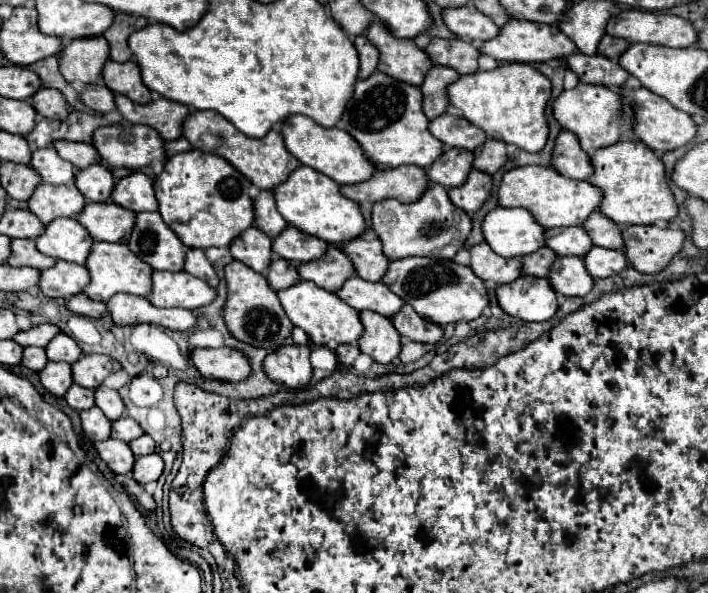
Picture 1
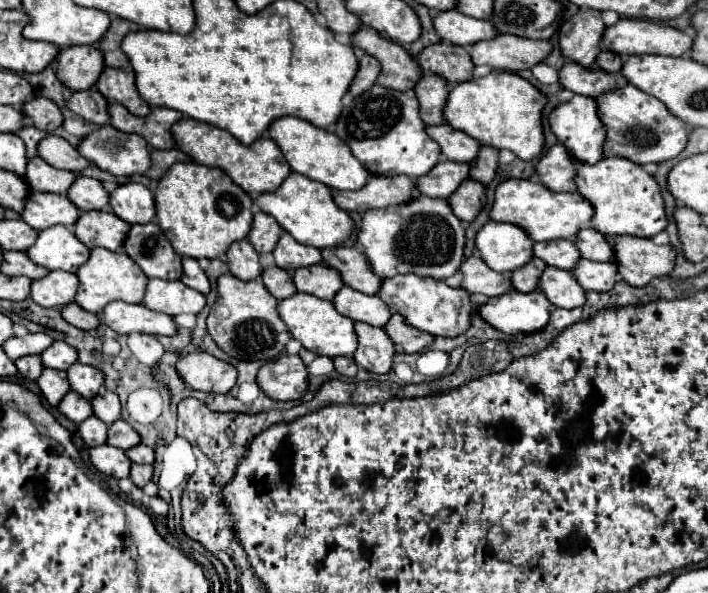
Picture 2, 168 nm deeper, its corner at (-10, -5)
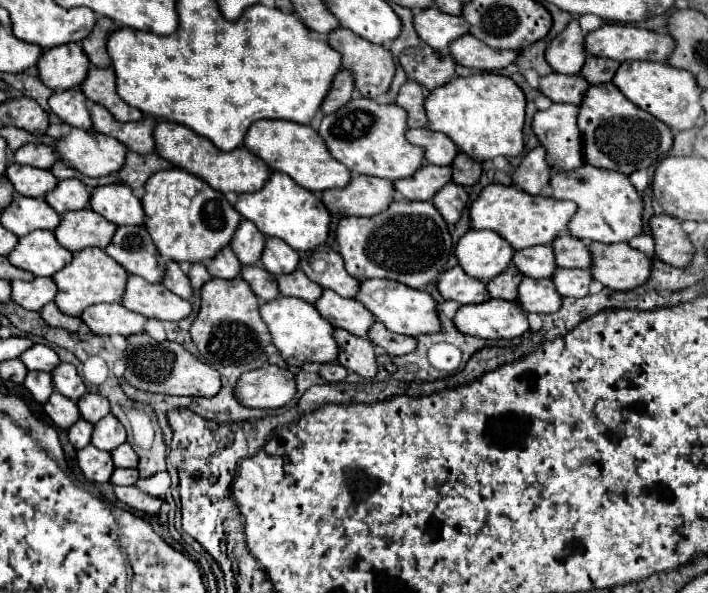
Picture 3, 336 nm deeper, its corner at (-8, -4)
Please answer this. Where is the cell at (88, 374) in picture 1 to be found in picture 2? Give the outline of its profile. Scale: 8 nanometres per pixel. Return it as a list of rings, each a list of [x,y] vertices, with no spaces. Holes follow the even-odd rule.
[[[74,363],[66,373],[68,373],[70,389],[80,393],[86,399],[92,399],[104,383],[104,375],[98,369],[90,367],[90,365]]]

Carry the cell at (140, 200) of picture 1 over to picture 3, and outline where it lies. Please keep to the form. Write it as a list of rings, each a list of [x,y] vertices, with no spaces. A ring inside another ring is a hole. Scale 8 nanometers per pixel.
[[[108,184],[92,192],[90,208],[118,226],[144,224],[144,208],[126,184]]]

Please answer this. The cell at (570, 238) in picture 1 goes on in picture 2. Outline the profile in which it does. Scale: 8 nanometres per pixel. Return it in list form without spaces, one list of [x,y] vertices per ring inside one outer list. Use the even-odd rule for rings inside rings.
[[[568,239],[534,243],[532,253],[534,257],[542,259],[548,267],[556,267],[556,269],[570,269],[578,261],[578,251],[574,251],[574,241]]]

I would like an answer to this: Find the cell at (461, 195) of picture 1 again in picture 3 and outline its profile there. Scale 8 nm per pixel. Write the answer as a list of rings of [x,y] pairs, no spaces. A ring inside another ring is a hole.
[[[446,184],[436,196],[434,196],[434,204],[438,208],[438,212],[444,216],[444,220],[448,224],[456,224],[462,216],[462,210],[466,208],[466,202],[468,202],[468,190],[460,184]]]

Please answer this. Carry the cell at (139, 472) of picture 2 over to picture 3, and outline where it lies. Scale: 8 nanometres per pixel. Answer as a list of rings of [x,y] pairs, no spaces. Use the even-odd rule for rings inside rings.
[[[116,468],[110,482],[116,486],[134,486],[138,480],[138,470],[136,468]]]

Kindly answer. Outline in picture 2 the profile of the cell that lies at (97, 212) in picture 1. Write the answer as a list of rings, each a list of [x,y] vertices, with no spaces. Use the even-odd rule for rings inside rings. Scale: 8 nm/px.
[[[84,211],[74,225],[74,235],[88,249],[104,247],[110,251],[118,251],[118,247],[122,247],[126,239],[126,231],[130,231],[130,225],[122,223],[108,211]]]

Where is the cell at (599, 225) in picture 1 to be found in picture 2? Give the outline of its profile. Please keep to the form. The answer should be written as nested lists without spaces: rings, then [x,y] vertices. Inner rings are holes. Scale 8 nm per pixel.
[[[594,229],[578,231],[578,235],[574,237],[574,243],[576,243],[576,249],[582,259],[600,261],[600,263],[608,263],[614,259],[614,251],[606,243],[606,237],[598,235],[598,231],[594,231]]]

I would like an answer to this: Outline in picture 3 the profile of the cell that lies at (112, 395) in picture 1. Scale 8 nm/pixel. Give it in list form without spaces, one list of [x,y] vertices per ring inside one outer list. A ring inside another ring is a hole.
[[[84,394],[78,400],[78,408],[84,420],[96,424],[100,418],[110,414],[110,402],[100,394]]]

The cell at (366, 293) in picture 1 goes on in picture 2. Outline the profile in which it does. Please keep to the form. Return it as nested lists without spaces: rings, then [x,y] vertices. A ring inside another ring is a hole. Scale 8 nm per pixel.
[[[342,287],[334,299],[334,309],[354,321],[368,323],[372,327],[384,327],[386,319],[390,319],[390,313],[386,311],[386,305],[376,299],[376,295],[362,295],[358,291],[350,291],[350,287]]]

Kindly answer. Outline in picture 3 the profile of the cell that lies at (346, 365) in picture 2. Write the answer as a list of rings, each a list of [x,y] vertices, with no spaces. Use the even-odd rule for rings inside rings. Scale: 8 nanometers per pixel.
[[[326,362],[320,366],[320,374],[328,380],[328,382],[342,382],[348,376],[348,370],[344,366],[340,366],[338,362]]]

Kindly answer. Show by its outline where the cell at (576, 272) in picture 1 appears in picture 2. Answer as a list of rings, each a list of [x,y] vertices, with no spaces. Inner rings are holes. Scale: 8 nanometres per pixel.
[[[546,267],[538,279],[538,291],[546,295],[546,299],[560,309],[574,309],[582,305],[586,299],[586,291],[574,283],[570,271],[558,271],[554,267]]]

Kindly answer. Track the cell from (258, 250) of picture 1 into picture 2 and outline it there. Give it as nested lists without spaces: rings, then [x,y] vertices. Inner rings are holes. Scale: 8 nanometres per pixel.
[[[246,239],[230,245],[230,249],[226,251],[226,265],[230,273],[242,281],[252,281],[262,273],[260,257]]]

